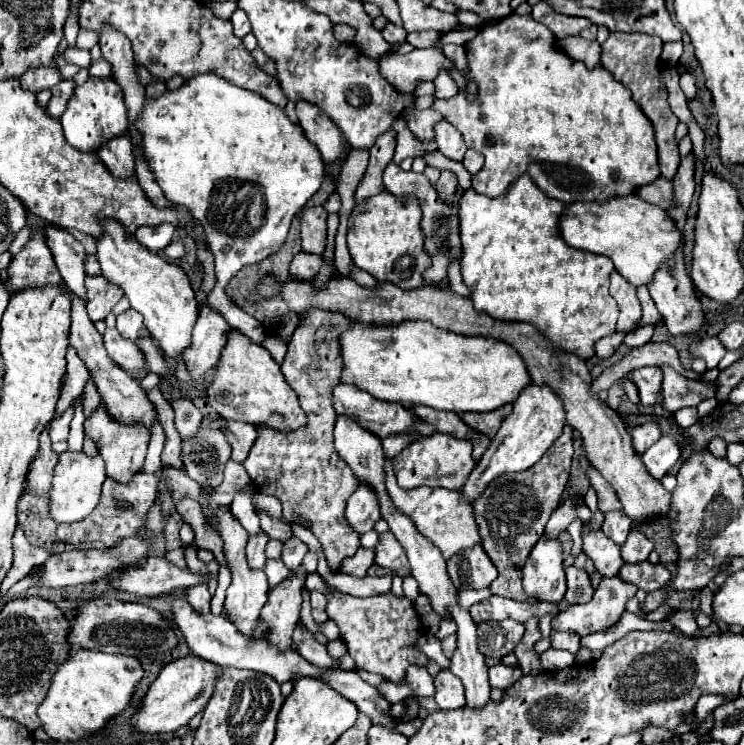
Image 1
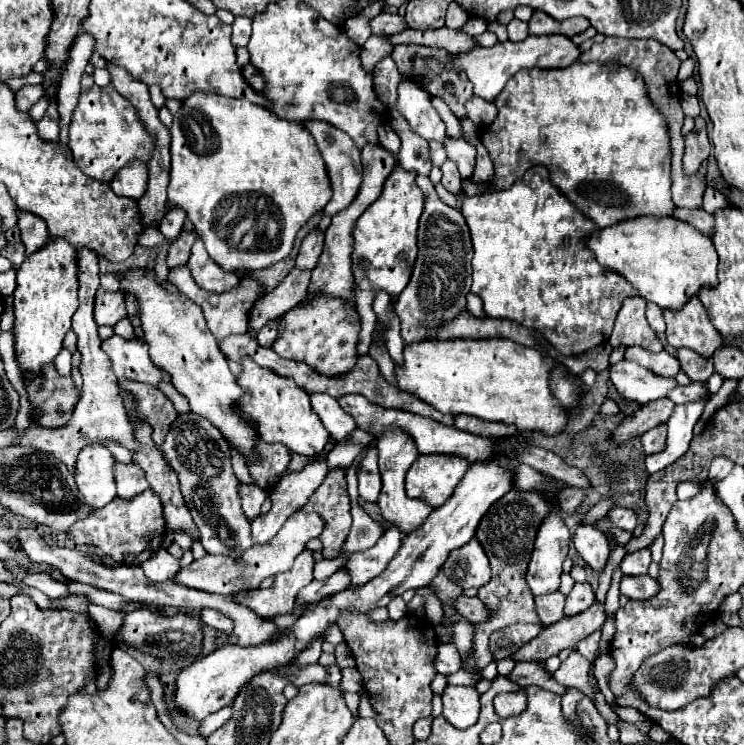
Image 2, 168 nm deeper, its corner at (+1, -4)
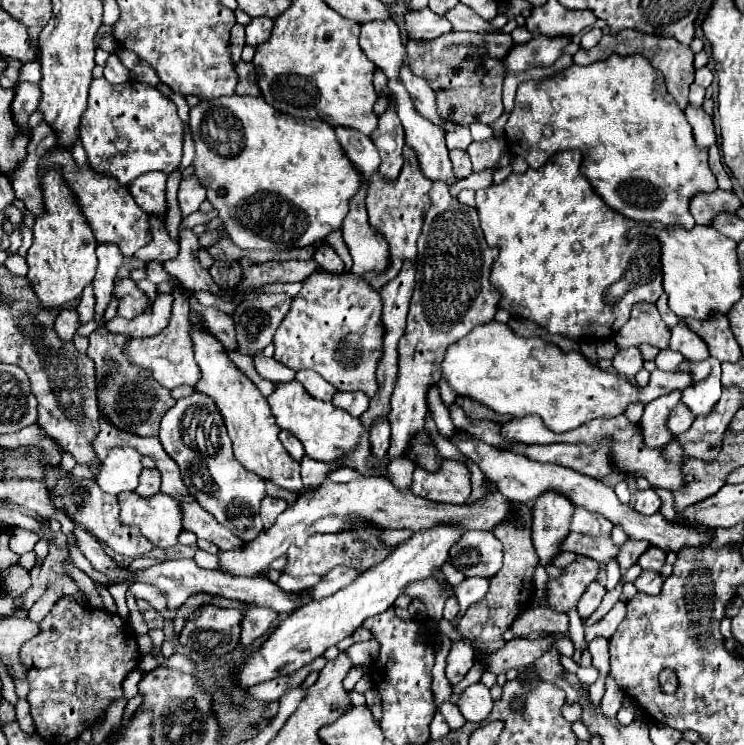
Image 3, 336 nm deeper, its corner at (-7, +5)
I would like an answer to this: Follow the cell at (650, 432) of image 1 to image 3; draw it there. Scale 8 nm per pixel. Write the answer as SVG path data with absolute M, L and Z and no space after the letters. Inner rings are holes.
M679 402L679 404L673 408L673 412L669 414L667 426L669 426L669 430L673 432L673 436L677 436L677 434L683 434L685 428L689 428L689 426L693 424L693 420L695 420L693 412L691 412L685 404Z

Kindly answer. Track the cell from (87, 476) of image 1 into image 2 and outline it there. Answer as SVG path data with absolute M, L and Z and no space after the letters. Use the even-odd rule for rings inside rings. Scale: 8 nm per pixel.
M101 445L83 447L75 463L75 483L77 491L85 499L85 505L91 509L101 509L115 497L115 479L113 479L113 455Z

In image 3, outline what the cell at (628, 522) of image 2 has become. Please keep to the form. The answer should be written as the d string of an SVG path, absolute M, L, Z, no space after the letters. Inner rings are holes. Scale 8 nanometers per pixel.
M653 488L635 494L635 510L637 512L655 514L655 512L659 512L659 508L661 508L661 498Z

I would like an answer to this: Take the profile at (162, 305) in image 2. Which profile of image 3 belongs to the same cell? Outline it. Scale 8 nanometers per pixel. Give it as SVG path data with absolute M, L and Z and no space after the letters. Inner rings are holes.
M191 326L191 338L195 344L195 358L197 364L201 366L203 378L197 384L197 392L203 392L211 396L221 410L225 418L225 426L229 430L229 436L233 440L233 450L235 458L249 470L261 476L263 480L273 482L279 488L285 488L289 492L303 494L305 486L299 474L299 464L289 456L289 452L283 448L279 440L281 428L277 426L267 398L259 392L259 388L241 372L233 366L229 356L225 354L225 348L215 340L209 338L209 334L201 334L195 326Z

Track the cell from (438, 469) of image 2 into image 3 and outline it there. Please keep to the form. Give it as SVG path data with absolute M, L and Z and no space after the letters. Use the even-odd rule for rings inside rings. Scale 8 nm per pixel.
M445 460L445 466L437 474L425 474L425 470L417 468L413 472L411 490L415 496L431 500L431 502L447 502L447 504L465 504L471 494L469 470L463 462Z

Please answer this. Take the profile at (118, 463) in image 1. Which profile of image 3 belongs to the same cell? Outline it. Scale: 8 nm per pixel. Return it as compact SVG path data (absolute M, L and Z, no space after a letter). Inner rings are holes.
M145 468L143 474L141 474L141 482L139 482L139 486L137 486L135 492L139 496L143 496L143 498L149 498L149 496L155 496L159 492L159 486L161 486L161 474L159 474L159 470Z

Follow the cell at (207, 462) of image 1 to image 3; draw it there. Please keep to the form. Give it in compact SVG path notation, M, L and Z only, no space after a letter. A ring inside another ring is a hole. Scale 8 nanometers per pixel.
M201 392L179 398L161 420L159 440L165 452L179 464L185 486L189 486L189 492L203 510L213 514L223 526L229 526L229 530L233 530L241 540L253 540L263 530L259 506L267 496L265 482L233 458L231 438L227 436L223 416L213 398Z

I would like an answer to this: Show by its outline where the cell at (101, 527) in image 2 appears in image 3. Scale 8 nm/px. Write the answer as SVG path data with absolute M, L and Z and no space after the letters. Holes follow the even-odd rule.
M135 492L121 494L121 520L129 526L137 526L145 538L159 548L171 548L183 530L183 516L179 502L155 494L153 498L141 498Z

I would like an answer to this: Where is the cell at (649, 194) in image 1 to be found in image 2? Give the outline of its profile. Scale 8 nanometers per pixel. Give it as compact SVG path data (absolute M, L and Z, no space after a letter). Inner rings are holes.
M675 207L673 209L673 217L681 219L681 221L687 221L689 225L693 225L703 235L709 235L709 231L713 229L713 217L705 209L683 209L683 207Z

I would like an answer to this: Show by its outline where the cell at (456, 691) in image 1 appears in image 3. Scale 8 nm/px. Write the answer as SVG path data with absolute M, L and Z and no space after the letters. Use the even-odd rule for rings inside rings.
M481 682L469 686L461 694L459 710L465 714L467 722L483 722L489 716L489 712L493 710L493 700L491 700L489 688Z

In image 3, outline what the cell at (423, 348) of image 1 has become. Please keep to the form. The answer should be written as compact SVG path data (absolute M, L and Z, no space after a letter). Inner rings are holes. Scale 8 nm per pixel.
M495 320L473 328L461 342L449 346L441 368L459 396L473 398L497 414L513 418L537 414L553 432L567 432L595 418L615 418L629 404L639 402L645 406L675 388L685 390L689 386L687 372L655 370L649 384L639 388L625 376L601 370L579 352L561 352L541 338L517 336L507 324Z

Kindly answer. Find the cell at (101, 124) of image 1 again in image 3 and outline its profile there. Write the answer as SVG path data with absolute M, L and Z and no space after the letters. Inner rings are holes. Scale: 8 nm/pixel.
M105 78L93 80L89 88L89 106L81 118L81 144L89 156L89 166L105 176L113 176L121 182L121 186L129 188L129 184L153 170L171 174L179 168L183 156L183 122L177 116L175 104L163 96L157 88L129 80L125 84L109 84Z

